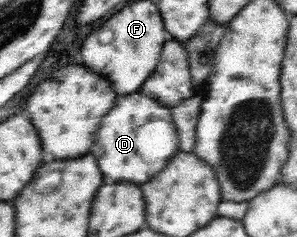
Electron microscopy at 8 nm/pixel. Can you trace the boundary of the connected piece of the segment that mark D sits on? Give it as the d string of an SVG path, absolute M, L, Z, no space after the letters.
M134 92L118 96L116 106L104 116L100 132L94 135L92 152L106 178L142 184L166 168L168 160L178 152L178 142L171 108L162 106L162 102L153 96Z

